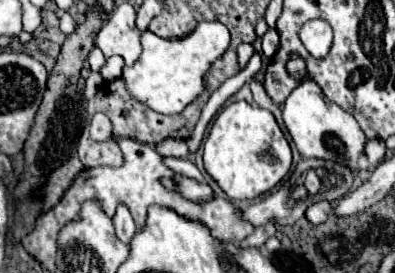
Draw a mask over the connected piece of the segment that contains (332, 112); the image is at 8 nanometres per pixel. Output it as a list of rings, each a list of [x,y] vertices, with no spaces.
[[[298,53],[290,55],[286,69],[298,81],[298,85],[284,101],[282,115],[284,115],[284,123],[292,135],[292,141],[296,143],[300,155],[340,163],[340,165],[348,167],[352,171],[352,175],[356,177],[356,173],[360,171],[358,159],[364,155],[364,149],[366,149],[366,135],[360,129],[358,121],[350,113],[342,111],[338,105],[330,103],[324,97],[320,85],[308,77],[304,59]]]

